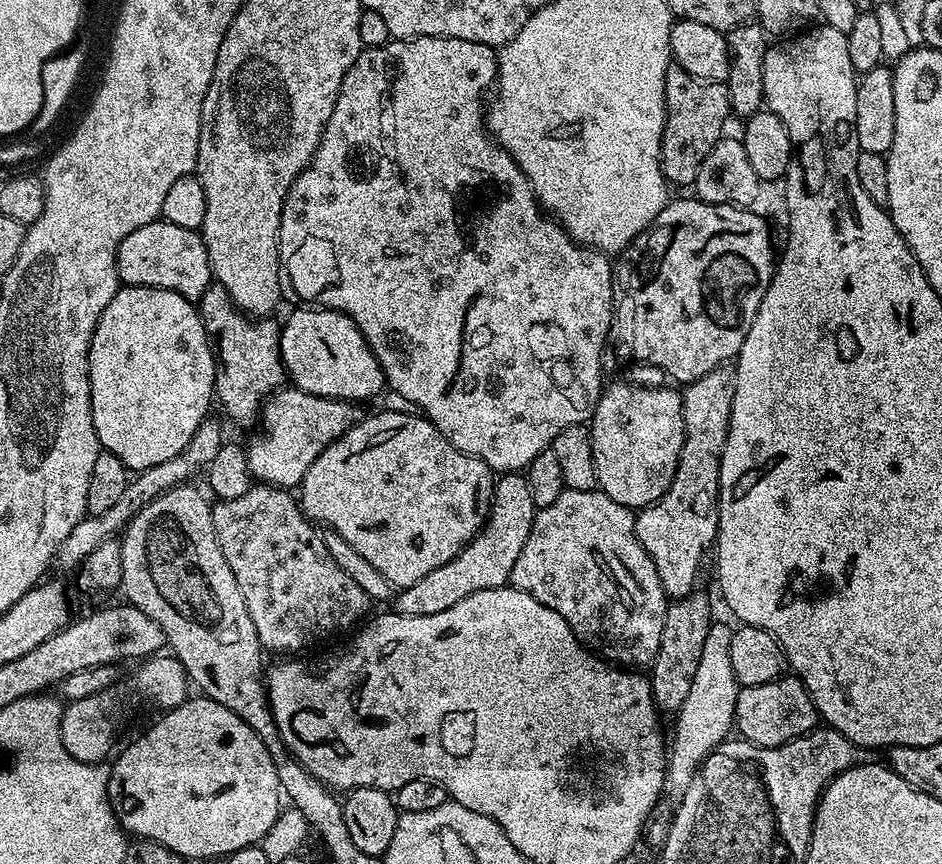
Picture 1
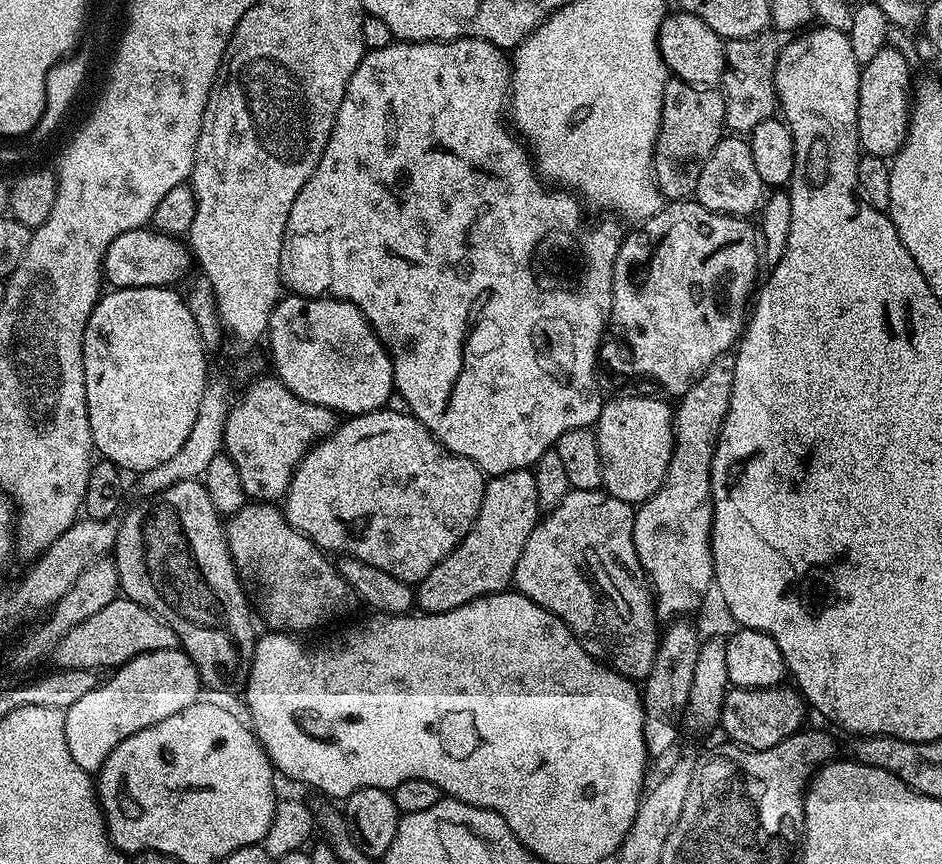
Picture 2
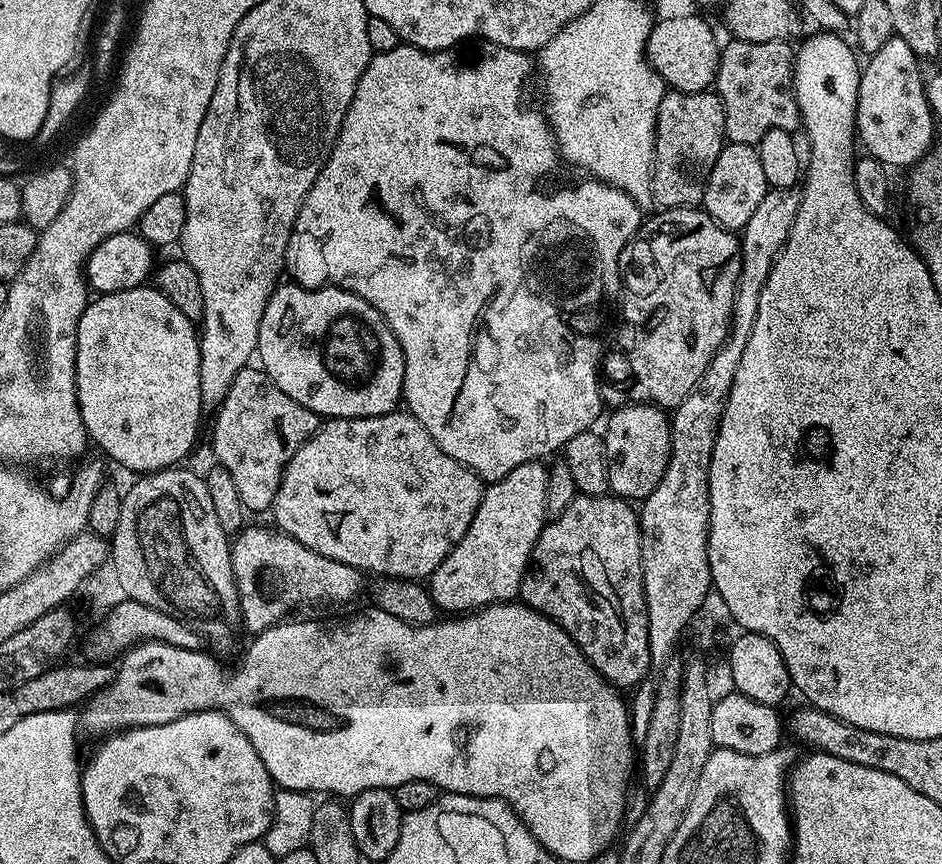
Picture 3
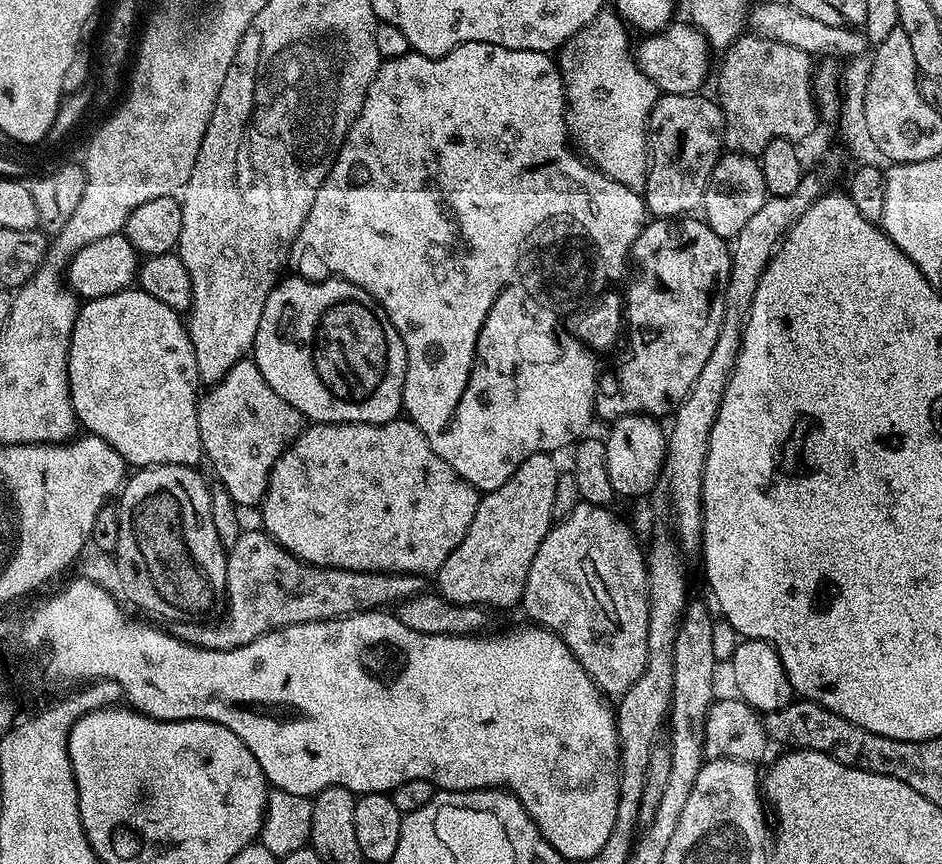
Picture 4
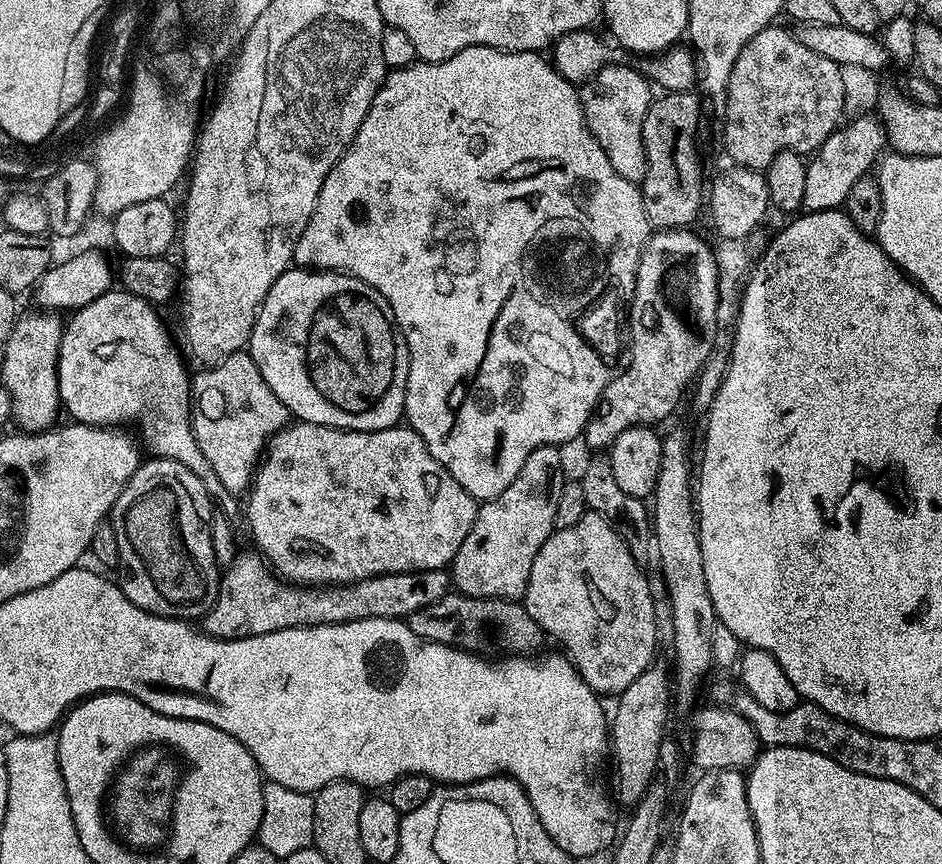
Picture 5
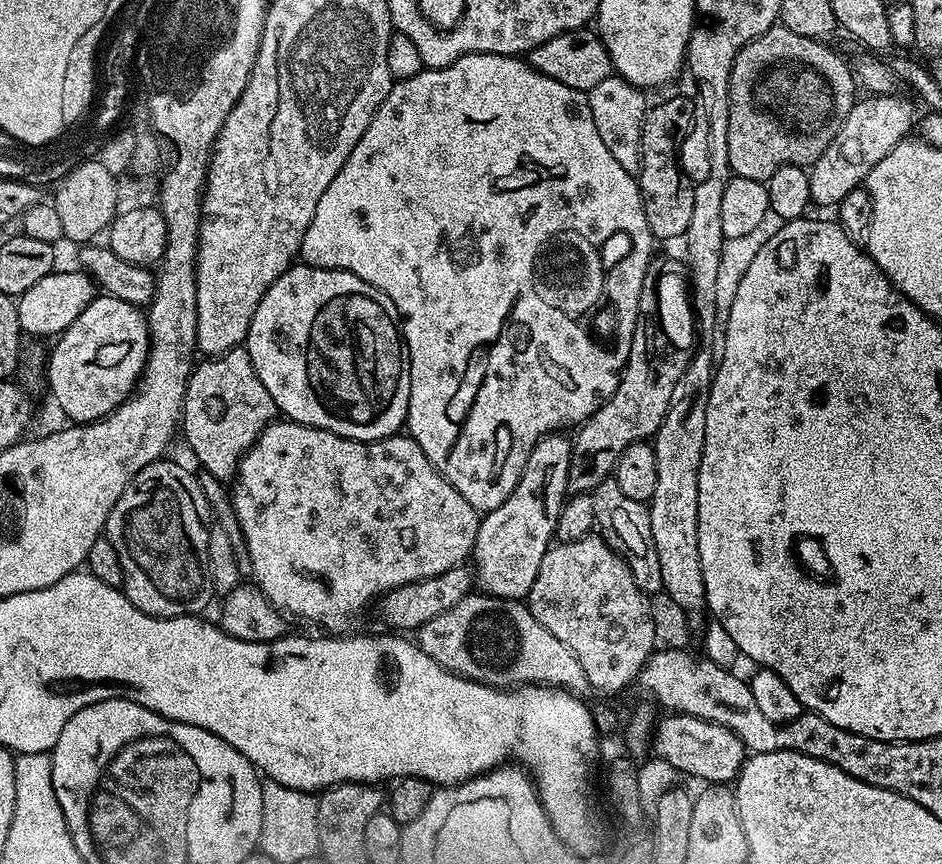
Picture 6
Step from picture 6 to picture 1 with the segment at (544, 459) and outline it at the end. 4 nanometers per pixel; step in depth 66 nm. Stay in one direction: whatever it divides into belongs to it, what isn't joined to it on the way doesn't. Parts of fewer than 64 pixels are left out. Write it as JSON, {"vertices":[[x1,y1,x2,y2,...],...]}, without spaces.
{"vertices":[[520,472,501,475,493,483,492,508,480,533,454,559,446,562,446,566,430,570,414,586,399,589,394,596,394,611,403,616,442,614,442,610,450,610,450,606,462,602,462,598,470,598,470,594,478,594,478,590,505,587,511,581,514,562,518,562,526,538,530,538,530,526,537,511,534,498,530,498,527,475]]}

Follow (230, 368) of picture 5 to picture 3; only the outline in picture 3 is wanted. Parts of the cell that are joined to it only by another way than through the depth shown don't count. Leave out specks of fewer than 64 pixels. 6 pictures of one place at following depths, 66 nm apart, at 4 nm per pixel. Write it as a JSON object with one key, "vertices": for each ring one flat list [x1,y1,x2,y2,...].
{"vertices":[[256,366,238,370,234,382,230,382,226,398,215,409,213,416,216,416,212,420,212,452,216,455,215,463,228,472,244,509,249,513,267,513,278,494,284,467,290,462,290,458,294,458,296,451,320,429,321,417,306,410,306,406,298,406,298,402,294,402,290,394,282,394,282,390,278,390,278,386,274,386]]}

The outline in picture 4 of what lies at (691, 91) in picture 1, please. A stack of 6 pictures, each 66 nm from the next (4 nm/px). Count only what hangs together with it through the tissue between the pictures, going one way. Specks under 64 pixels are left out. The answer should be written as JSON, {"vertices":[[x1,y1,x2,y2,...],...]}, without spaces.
{"vertices":[[660,94,657,95,656,105,650,110,648,115,648,154,650,163,648,166,648,177,642,189,644,198,644,207,647,215,661,220,670,220,673,218,683,218,689,214,695,213,703,205,706,186,710,182,710,174,714,166,720,161,722,149,724,148,724,115,720,109,719,103,715,99,707,100,704,94,686,95,686,94]]}

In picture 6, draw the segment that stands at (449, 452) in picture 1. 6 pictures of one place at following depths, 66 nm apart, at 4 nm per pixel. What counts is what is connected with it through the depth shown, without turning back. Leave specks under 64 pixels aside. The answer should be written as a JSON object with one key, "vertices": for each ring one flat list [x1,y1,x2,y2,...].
{"vertices":[[287,418,277,419,275,422,268,424,262,430,260,437,254,441,251,448,240,457,240,463,238,465,238,471,234,477,234,485,236,484,236,492,234,488,234,495,230,500,230,508,236,511,236,520,240,523,240,532,244,535,244,548,248,551,248,560,252,563,252,576,257,588,264,593,264,597,274,605,275,608,279,608,281,612,287,614,289,617,297,616,300,620,309,620,312,624,317,624,317,629,323,630,328,634,344,634,349,631,348,628,360,615,364,612,364,607,373,600,379,597,381,594,389,592,391,588,397,588,402,584,408,584,414,580,421,580,422,578,428,578,434,574,442,574,442,570,450,570,457,566,463,565,465,561,469,559,472,543,476,541,476,535,478,534,478,526,480,525,481,513,477,512,474,506,470,506,470,502,466,502,466,498,462,498,462,494,458,494,458,490,454,490,454,486,450,486,450,482,446,482,446,478,442,478,442,474,435,466,430,462,430,458,426,458,426,454,422,454,422,446,418,446,418,442,413,440,411,436,407,434,397,434,395,436,387,436,381,440,351,440,345,436,339,436,334,434,330,430,322,430,321,428,315,428,314,426,306,426,305,424,299,424,293,420]]}

